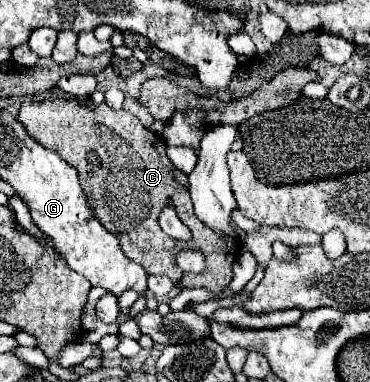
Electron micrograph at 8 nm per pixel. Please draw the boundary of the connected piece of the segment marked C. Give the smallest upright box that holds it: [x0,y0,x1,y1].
[17,98,239,290]

